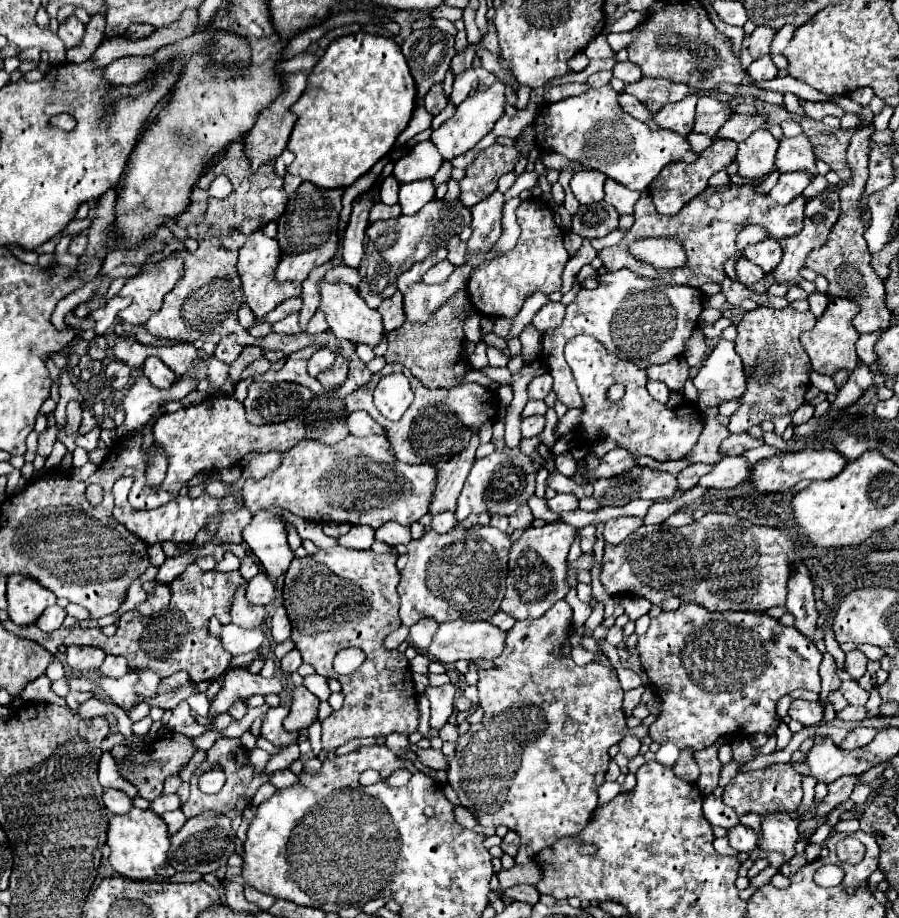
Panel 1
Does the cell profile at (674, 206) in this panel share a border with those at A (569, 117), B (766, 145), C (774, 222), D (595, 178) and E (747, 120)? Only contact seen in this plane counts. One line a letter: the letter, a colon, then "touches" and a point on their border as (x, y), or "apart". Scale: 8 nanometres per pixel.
A: touches (669, 163)
B: touches (736, 151)
C: touches (675, 213)
D: apart
E: touches (726, 139)

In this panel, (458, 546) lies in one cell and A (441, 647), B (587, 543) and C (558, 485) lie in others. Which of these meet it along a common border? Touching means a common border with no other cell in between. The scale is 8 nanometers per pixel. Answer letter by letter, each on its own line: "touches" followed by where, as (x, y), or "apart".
A: touches (464, 619)
B: apart
C: apart

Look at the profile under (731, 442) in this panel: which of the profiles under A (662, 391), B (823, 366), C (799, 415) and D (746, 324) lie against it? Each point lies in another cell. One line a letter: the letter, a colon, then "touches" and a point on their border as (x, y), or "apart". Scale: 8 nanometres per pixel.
A: apart
B: apart
C: apart
D: touches (738, 432)

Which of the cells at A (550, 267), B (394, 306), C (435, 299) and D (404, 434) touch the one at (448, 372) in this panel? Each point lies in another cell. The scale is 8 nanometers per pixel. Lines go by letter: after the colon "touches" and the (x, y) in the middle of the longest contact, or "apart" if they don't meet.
A: touches (468, 296)
B: touches (396, 328)
C: touches (436, 310)
D: touches (431, 387)

